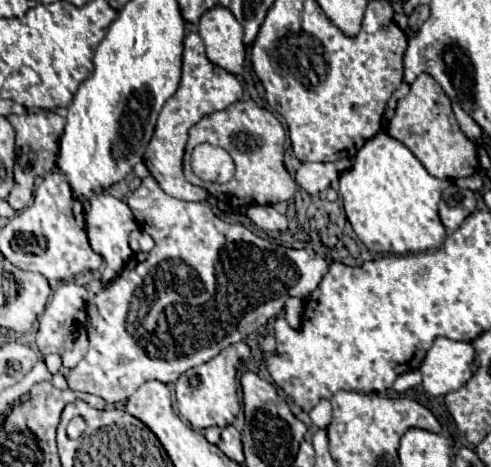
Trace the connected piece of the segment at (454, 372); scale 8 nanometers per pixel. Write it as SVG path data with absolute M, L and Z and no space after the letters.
M437 337L419 367L423 389L433 397L461 389L473 375L473 363L475 349L471 343Z

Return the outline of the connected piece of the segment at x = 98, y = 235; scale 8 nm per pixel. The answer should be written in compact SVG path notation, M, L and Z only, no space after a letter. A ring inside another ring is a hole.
M97 193L89 199L89 211L87 211L87 235L89 235L89 243L93 247L95 253L99 253L107 265L113 265L113 269L121 271L123 265L129 261L129 257L133 255L131 247L129 247L129 233L137 227L135 217L129 209L129 205L109 193Z

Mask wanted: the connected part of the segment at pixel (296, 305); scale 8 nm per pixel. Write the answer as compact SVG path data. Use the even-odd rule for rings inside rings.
M289 297L287 305L285 305L285 319L291 327L299 327L301 325L301 309L303 309L303 301L299 297Z

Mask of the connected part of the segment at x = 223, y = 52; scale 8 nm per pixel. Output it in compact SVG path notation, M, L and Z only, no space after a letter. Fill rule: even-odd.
M221 5L211 7L199 19L199 35L205 43L207 57L229 73L241 73L245 63L243 27L233 13Z

